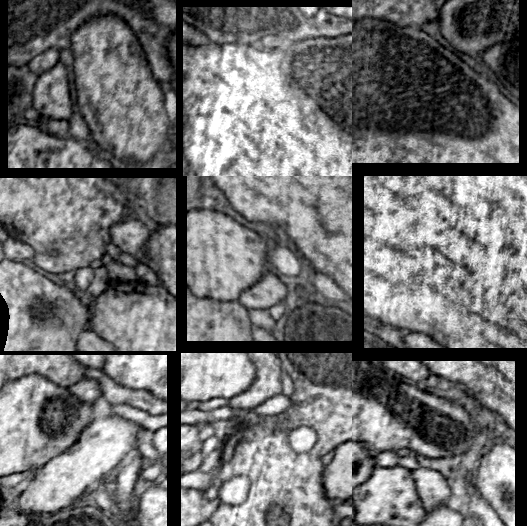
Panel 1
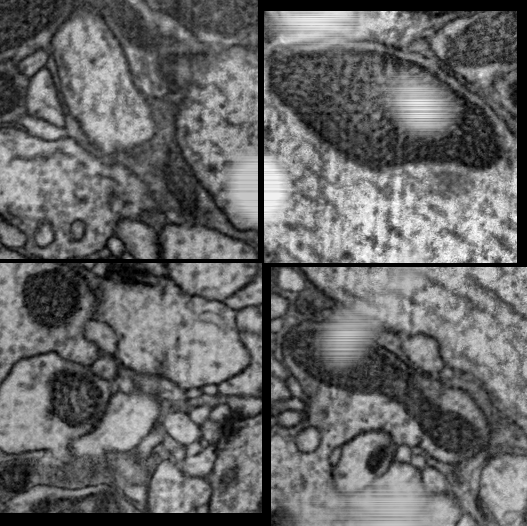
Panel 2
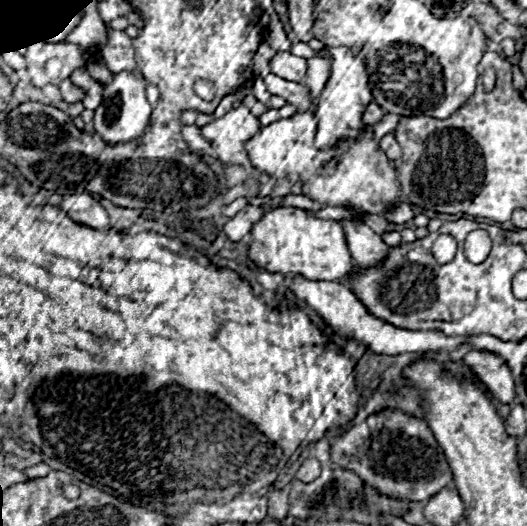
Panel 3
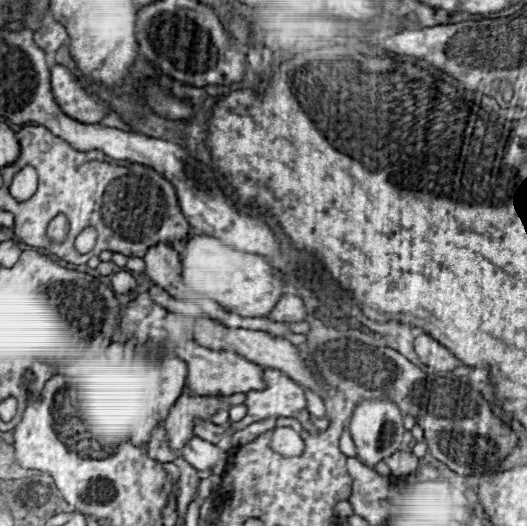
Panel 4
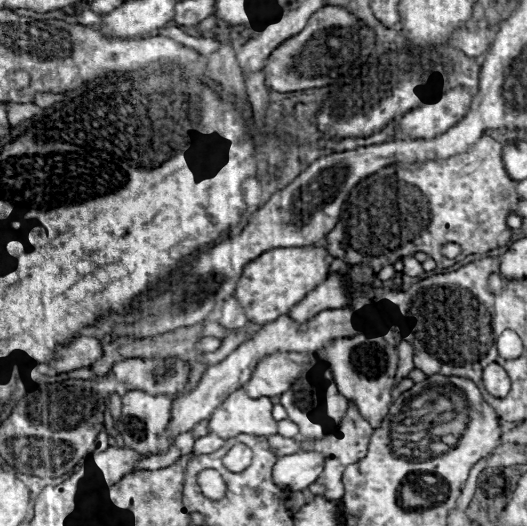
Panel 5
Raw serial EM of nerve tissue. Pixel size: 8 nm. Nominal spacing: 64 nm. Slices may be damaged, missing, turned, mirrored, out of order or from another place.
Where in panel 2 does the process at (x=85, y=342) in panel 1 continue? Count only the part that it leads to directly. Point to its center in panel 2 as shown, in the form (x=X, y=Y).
(x=103, y=335)

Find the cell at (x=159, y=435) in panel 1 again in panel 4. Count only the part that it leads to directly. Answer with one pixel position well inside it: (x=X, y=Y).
(x=205, y=456)

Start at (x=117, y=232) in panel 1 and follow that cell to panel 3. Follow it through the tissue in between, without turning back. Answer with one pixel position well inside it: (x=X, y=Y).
(x=365, y=247)

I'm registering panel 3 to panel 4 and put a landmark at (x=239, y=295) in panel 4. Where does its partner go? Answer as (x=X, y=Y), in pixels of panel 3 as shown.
(x=281, y=228)

